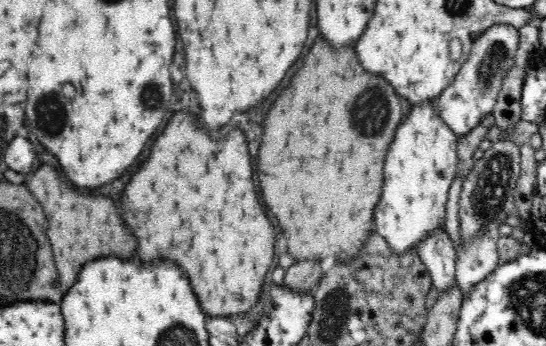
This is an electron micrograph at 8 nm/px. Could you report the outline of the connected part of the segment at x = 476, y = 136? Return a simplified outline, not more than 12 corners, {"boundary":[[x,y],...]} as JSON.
{"boundary":[[492,114],[483,116],[463,138],[457,138],[458,172],[465,179],[475,165],[474,153],[495,126]]}

